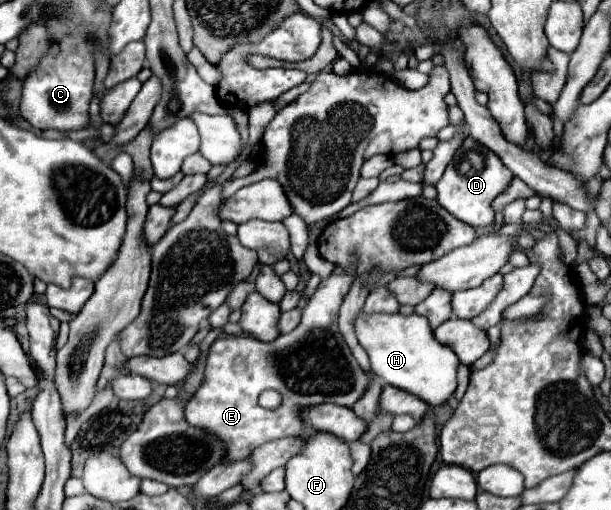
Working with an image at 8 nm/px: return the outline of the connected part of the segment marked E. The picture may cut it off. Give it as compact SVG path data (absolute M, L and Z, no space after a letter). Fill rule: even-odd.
M354 268L322 280L314 296L302 310L300 324L290 332L278 336L274 342L262 342L254 336L218 336L210 344L204 384L194 398L184 406L184 418L190 426L200 428L222 440L226 454L222 462L244 460L254 448L288 436L300 436L304 422L302 414L316 404L332 402L352 408L364 394L368 378L354 362L338 330L338 308L354 282ZM274 388L282 394L282 406L266 410L258 404L260 392Z

